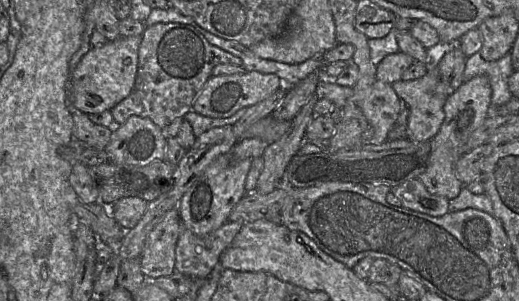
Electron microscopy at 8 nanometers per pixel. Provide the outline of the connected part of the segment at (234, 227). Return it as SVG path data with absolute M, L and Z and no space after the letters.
M180 220L180 233L175 248L175 272L206 280L244 224L227 221L214 232L198 236L184 227Z

